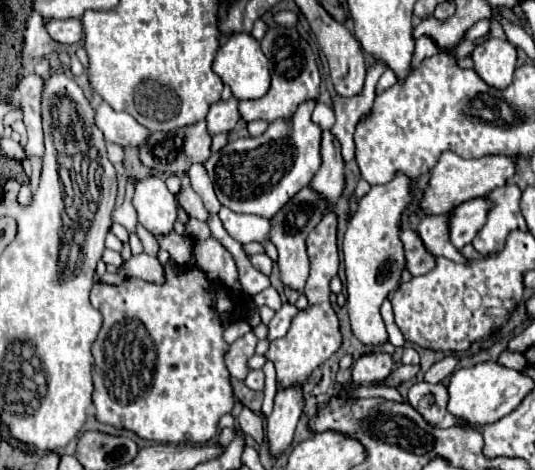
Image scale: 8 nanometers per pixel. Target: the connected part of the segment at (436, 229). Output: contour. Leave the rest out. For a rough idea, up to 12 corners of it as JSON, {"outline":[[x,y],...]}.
{"outline":[[447,215],[421,219],[417,233],[435,257],[467,263],[447,239]]}

